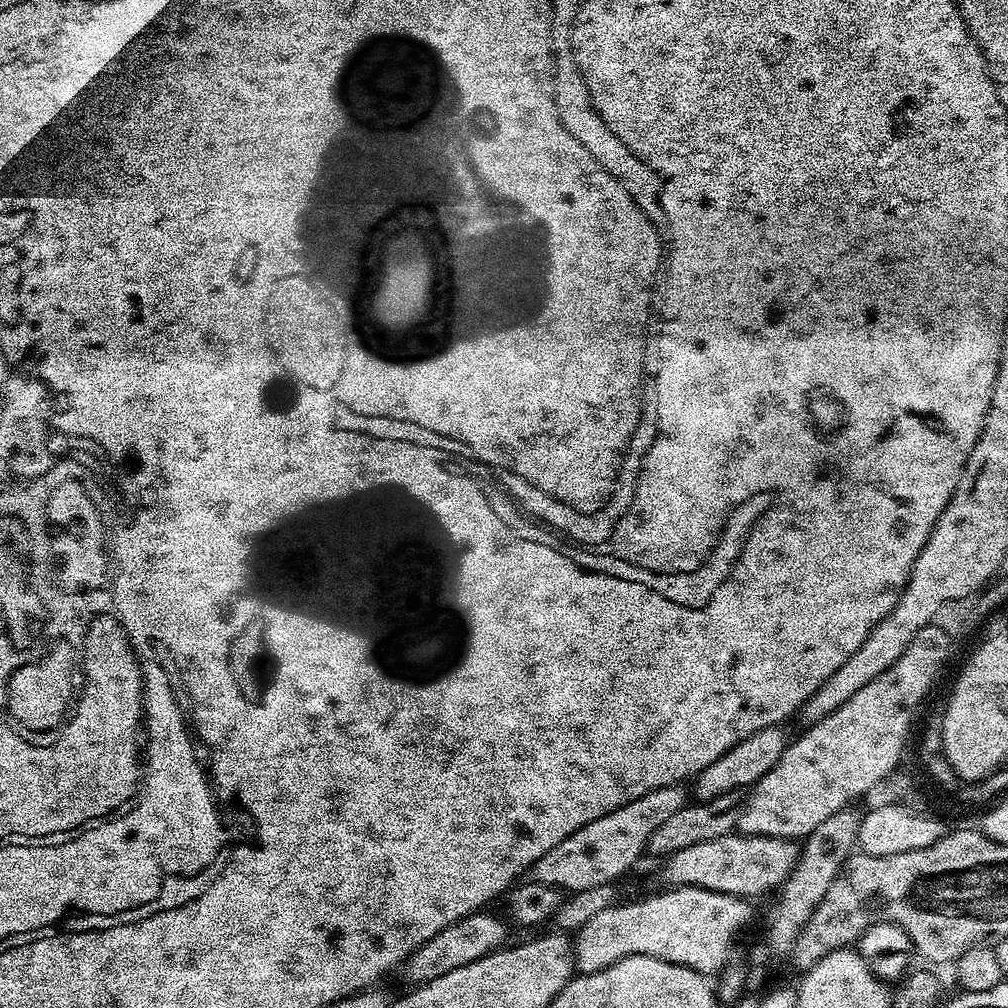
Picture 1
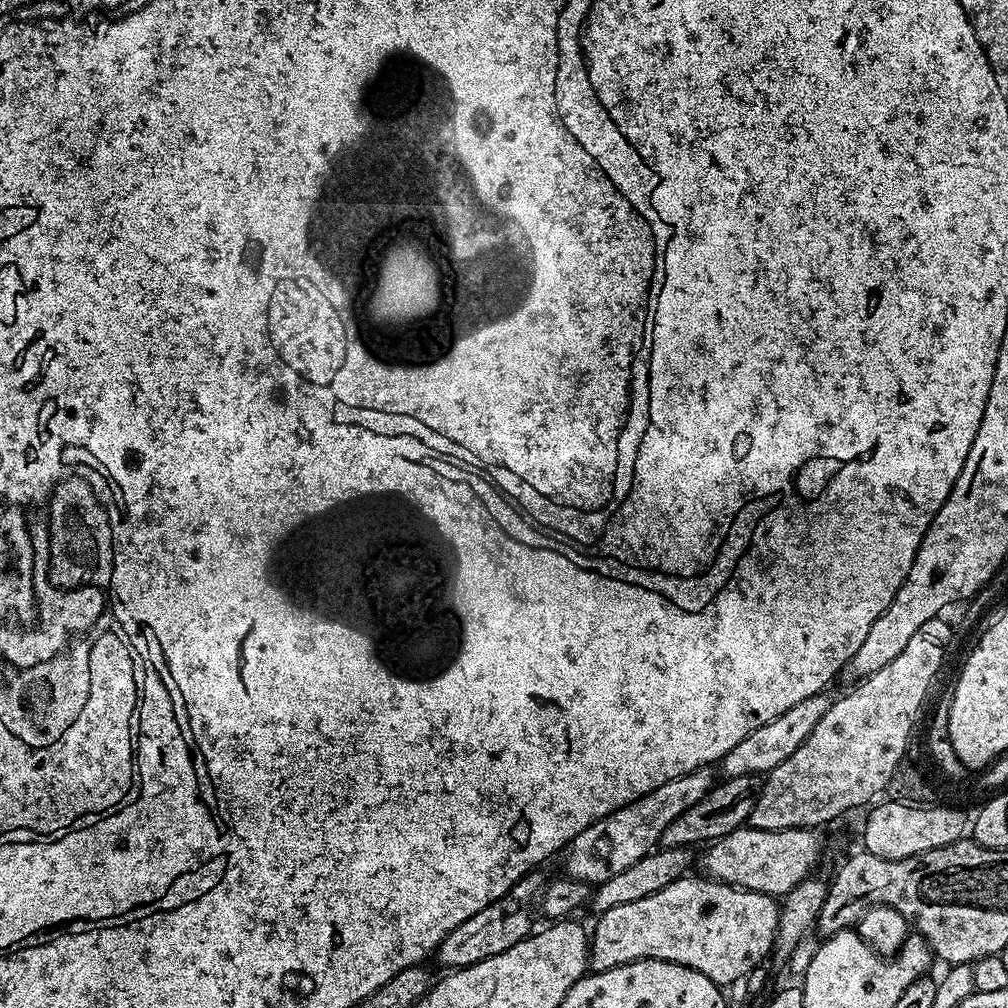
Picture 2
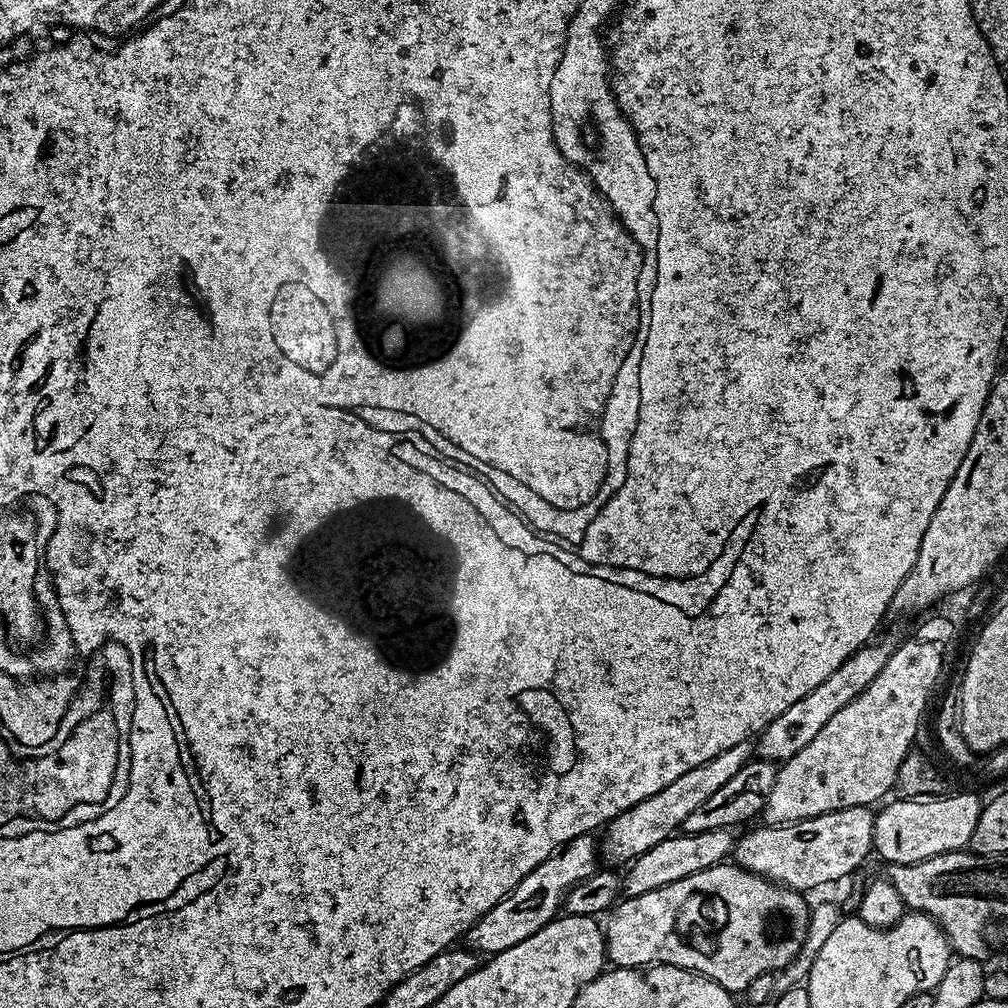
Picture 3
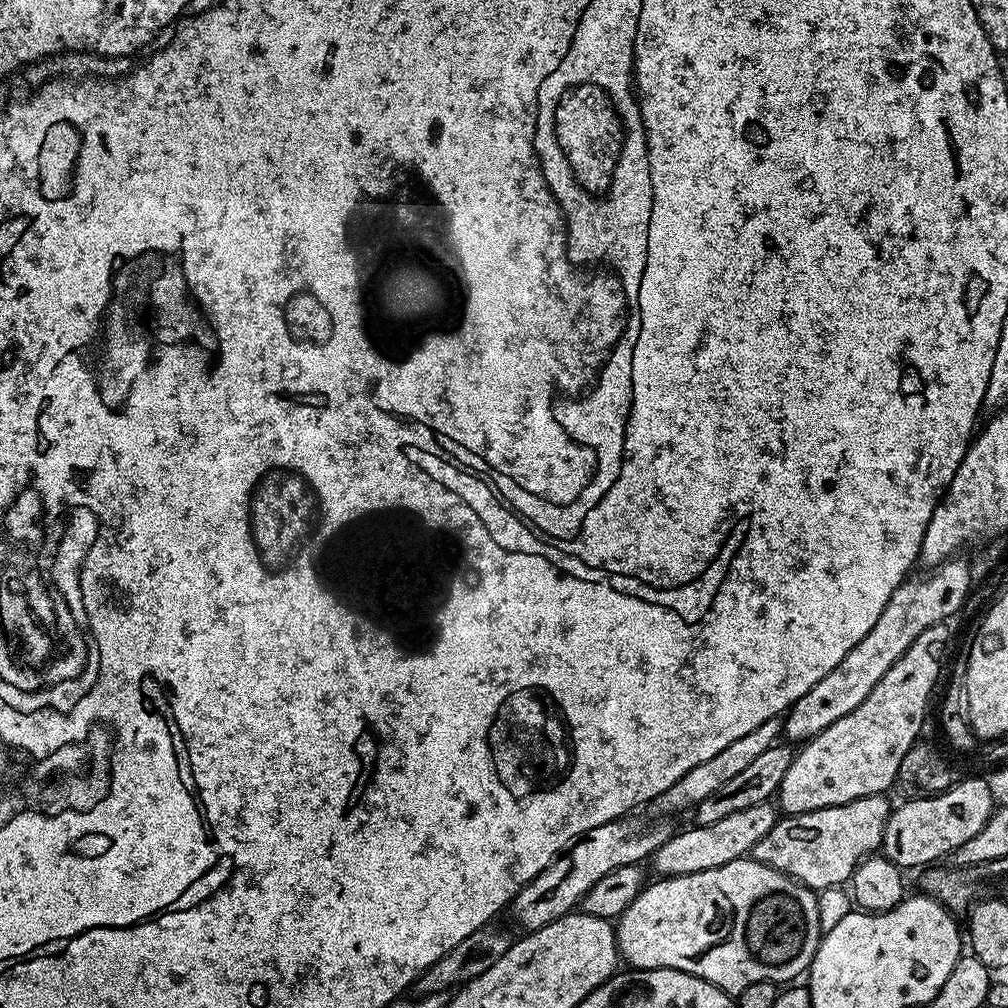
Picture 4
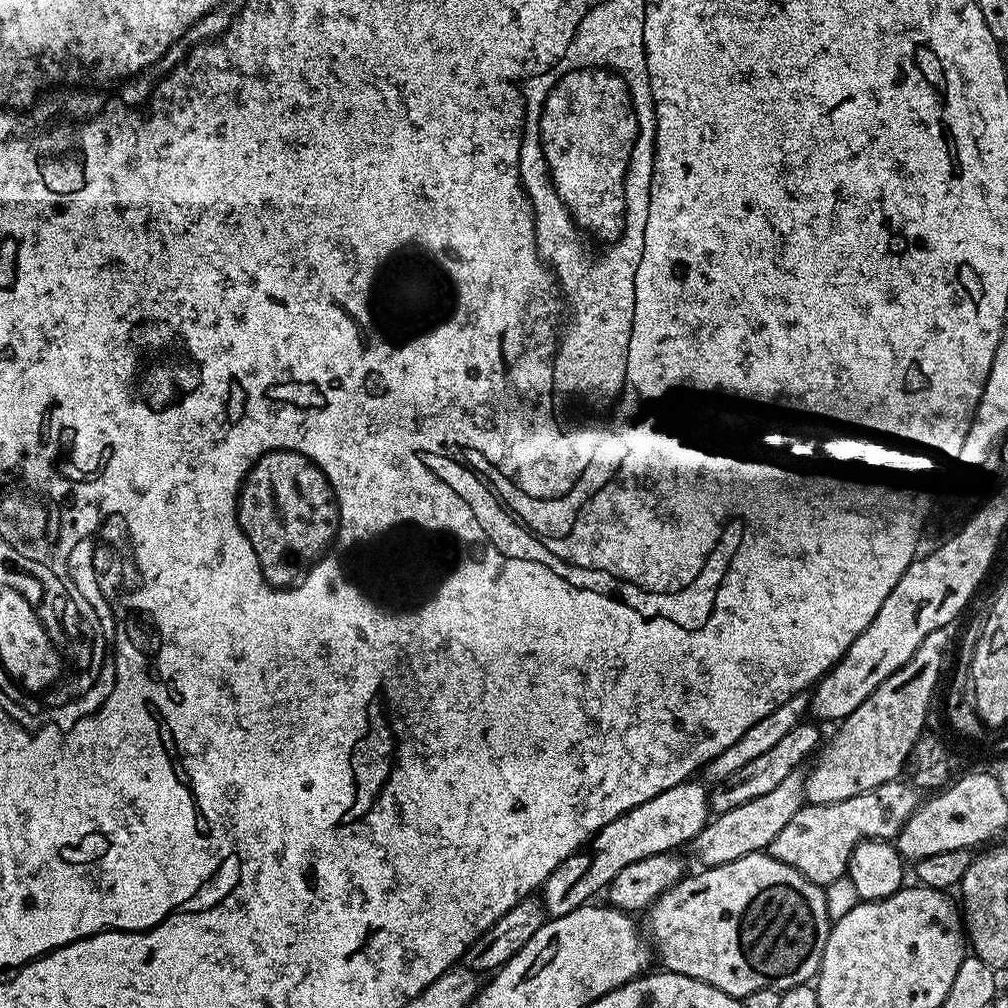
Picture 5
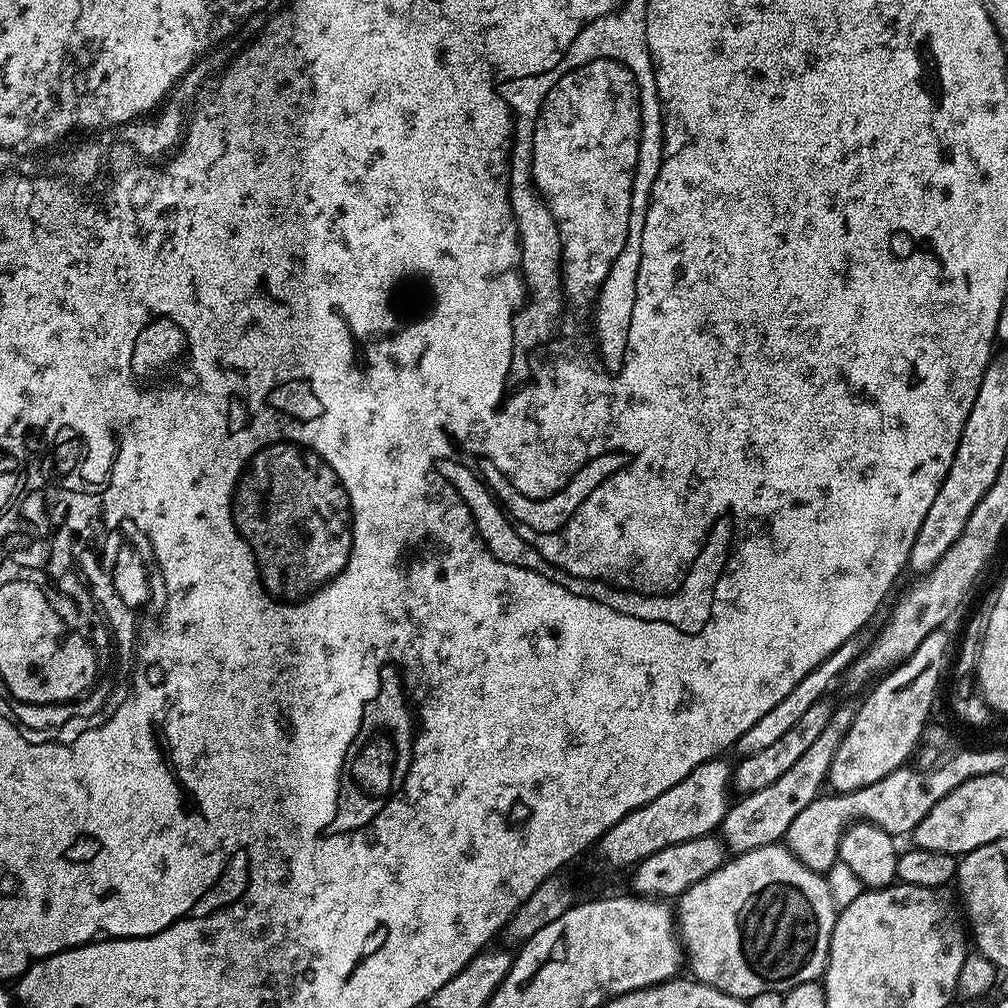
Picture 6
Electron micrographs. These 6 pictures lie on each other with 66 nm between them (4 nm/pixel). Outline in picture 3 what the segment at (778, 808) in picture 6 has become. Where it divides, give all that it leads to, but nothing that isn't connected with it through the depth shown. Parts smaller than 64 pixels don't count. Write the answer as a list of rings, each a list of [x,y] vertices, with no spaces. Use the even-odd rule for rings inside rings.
[[[731,828],[706,830],[702,834],[684,832],[667,836],[662,842],[658,842],[658,846],[650,846],[646,854],[627,865],[622,876],[623,895],[630,897],[650,894],[650,890],[670,886],[670,882],[682,882],[682,878],[690,878],[690,874],[698,874],[716,864],[725,863],[731,857],[733,847],[734,832]]]

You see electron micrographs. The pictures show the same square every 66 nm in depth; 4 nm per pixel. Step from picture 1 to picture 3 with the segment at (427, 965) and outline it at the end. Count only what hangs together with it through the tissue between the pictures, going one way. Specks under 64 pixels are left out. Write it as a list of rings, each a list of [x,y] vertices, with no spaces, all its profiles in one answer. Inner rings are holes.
[[[595,835],[579,836],[558,849],[550,858],[546,858],[533,872],[526,874],[522,882],[510,890],[496,903],[478,922],[468,927],[466,944],[477,954],[495,954],[502,950],[510,950],[510,946],[518,946],[518,942],[526,942],[530,934],[538,934],[542,926],[557,919],[561,911],[564,896],[582,878],[590,878],[590,874],[598,871],[598,840]]]

